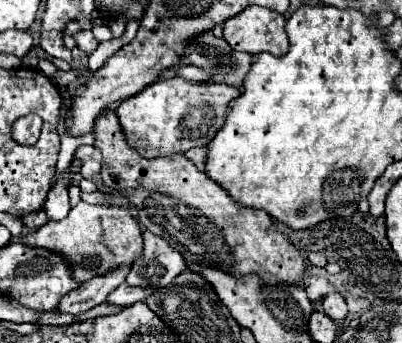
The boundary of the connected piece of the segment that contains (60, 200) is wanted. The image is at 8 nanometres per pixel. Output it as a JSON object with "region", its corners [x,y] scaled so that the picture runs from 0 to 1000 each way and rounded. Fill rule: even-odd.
{"region":[[[142,510],[142,528],[127,545],[117,586],[112,586],[112,621],[127,644],[147,644],[147,638],[162,638],[172,627],[172,609],[177,609],[177,598],[172,598],[162,516]]]}

